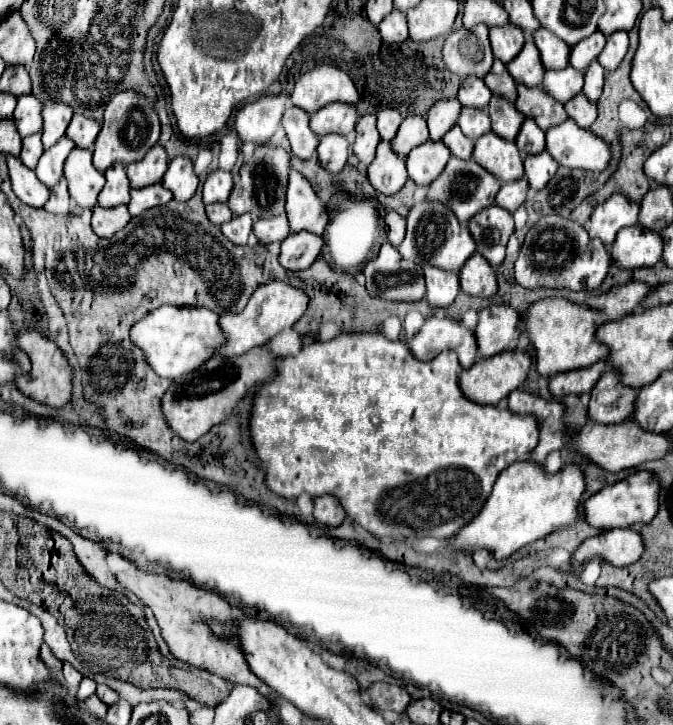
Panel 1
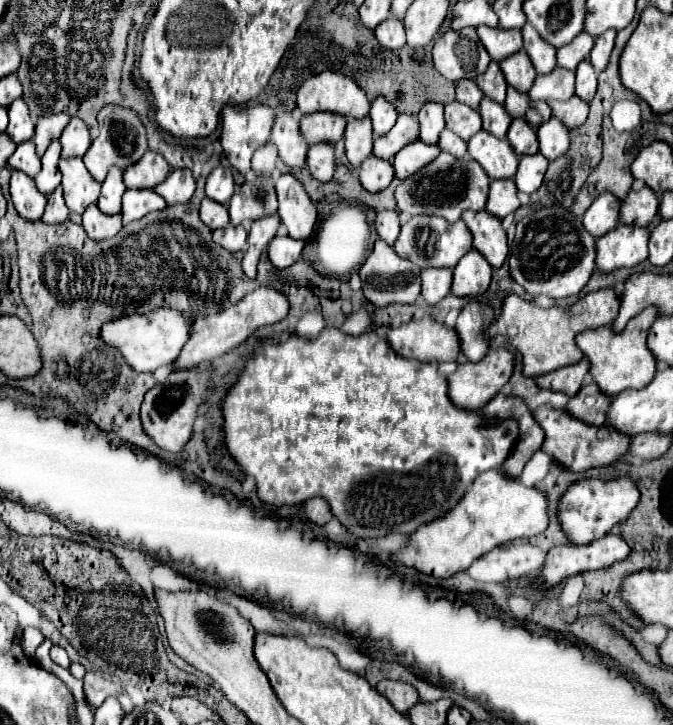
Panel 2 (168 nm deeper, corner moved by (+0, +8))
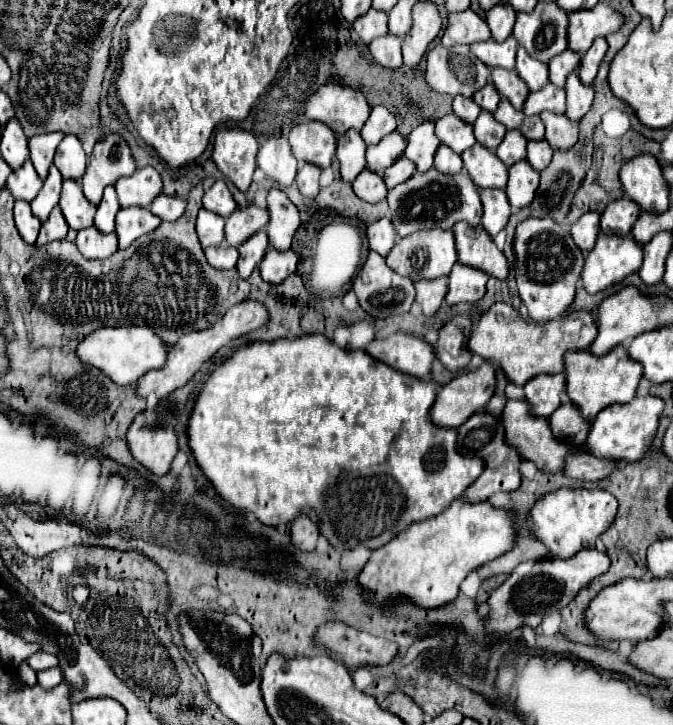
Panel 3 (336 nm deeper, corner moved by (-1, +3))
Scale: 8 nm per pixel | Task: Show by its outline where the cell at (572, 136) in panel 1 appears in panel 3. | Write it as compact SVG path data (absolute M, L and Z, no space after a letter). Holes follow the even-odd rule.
M528 141L526 151L528 151L526 153L526 161L536 171L542 171L552 161L552 153L554 153L554 149L546 141Z

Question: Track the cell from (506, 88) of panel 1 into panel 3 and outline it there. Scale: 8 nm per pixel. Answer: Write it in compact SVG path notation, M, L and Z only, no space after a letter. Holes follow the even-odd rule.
M488 83L482 91L476 91L472 99L474 99L482 109L486 109L486 111L490 111L490 113L494 113L494 111L496 111L496 107L498 107L500 95L498 95L496 87L494 87L492 83Z

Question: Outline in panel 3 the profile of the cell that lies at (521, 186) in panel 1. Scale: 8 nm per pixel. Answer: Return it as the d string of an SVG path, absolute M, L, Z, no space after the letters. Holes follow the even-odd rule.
M482 189L480 191L480 199L482 199L482 227L488 235L496 235L500 233L510 217L510 203L506 199L504 191L498 189Z

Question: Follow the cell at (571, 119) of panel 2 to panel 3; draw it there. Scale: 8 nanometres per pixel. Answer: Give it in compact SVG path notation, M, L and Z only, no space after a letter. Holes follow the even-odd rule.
M544 111L540 115L544 127L546 127L546 141L552 149L568 151L578 141L578 123L566 119L566 115L556 115L550 111Z

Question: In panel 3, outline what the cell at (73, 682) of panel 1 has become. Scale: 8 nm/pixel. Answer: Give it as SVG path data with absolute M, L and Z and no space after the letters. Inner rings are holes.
M36 651L34 655L30 655L30 657L26 659L26 663L28 663L34 671L58 667L58 659L54 659L54 655L48 655L48 653L44 653L44 651Z

